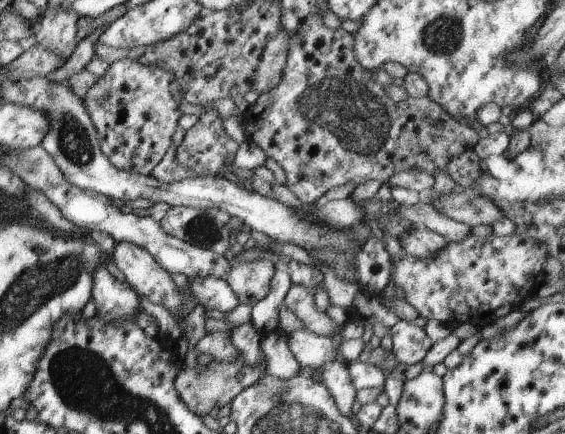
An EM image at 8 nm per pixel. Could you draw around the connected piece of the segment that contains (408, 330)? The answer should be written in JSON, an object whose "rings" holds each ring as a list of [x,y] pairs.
{"rings":[[[397,320],[390,327],[392,353],[397,363],[414,365],[427,355],[433,342],[427,337],[423,328]]]}

